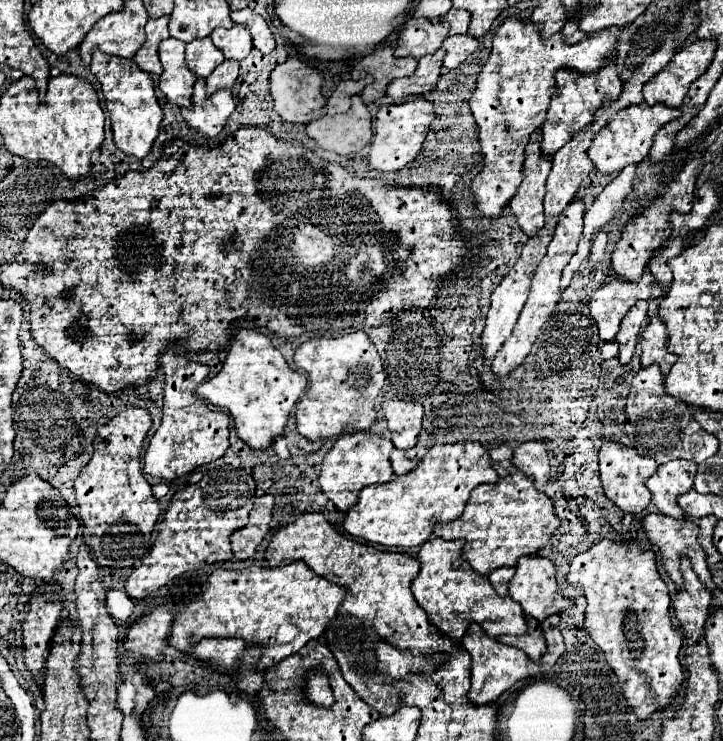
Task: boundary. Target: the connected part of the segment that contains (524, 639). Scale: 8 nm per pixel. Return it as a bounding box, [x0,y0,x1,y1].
[498,618,546,662]

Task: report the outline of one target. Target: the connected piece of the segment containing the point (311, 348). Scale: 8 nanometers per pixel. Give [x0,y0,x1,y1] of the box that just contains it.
[294,332,386,438]

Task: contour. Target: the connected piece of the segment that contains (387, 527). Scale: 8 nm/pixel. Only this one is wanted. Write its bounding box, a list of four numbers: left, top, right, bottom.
[344,440,498,550]

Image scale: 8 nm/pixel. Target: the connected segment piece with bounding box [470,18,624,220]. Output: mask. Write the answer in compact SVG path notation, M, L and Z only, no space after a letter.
M508 18L492 40L492 56L478 76L474 98L470 100L472 116L480 130L480 146L484 154L484 168L472 180L472 194L482 216L498 220L508 200L516 194L522 182L522 154L528 138L544 124L552 94L556 94L554 74L560 68L576 66L580 74L602 70L606 62L618 60L618 46L624 26L610 26L590 34L586 44L570 46L562 40L542 40L534 24L524 24Z

